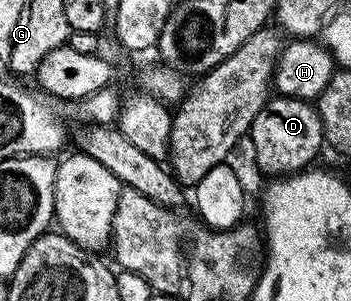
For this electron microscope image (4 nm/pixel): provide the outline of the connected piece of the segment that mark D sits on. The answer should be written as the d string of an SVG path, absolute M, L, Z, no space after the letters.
M274 95L267 100L248 132L248 141L254 144L254 161L262 173L271 173L271 178L285 177L300 173L313 166L318 152L324 149L322 120L317 108L311 102L295 97Z

